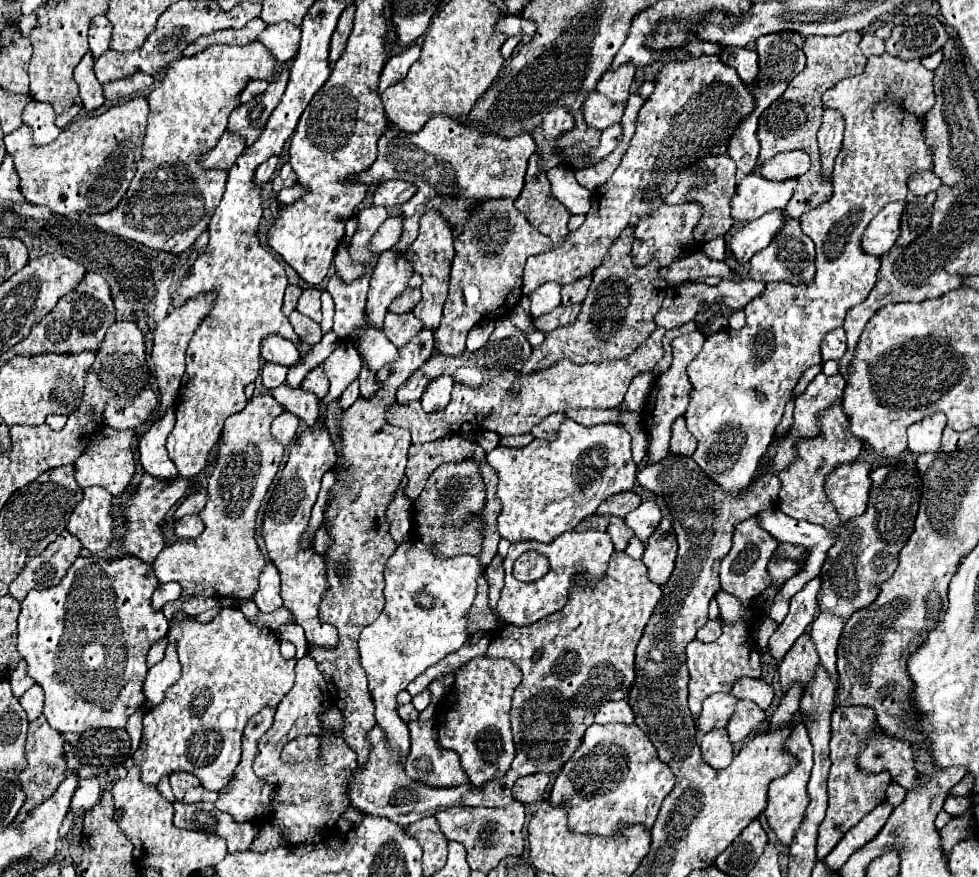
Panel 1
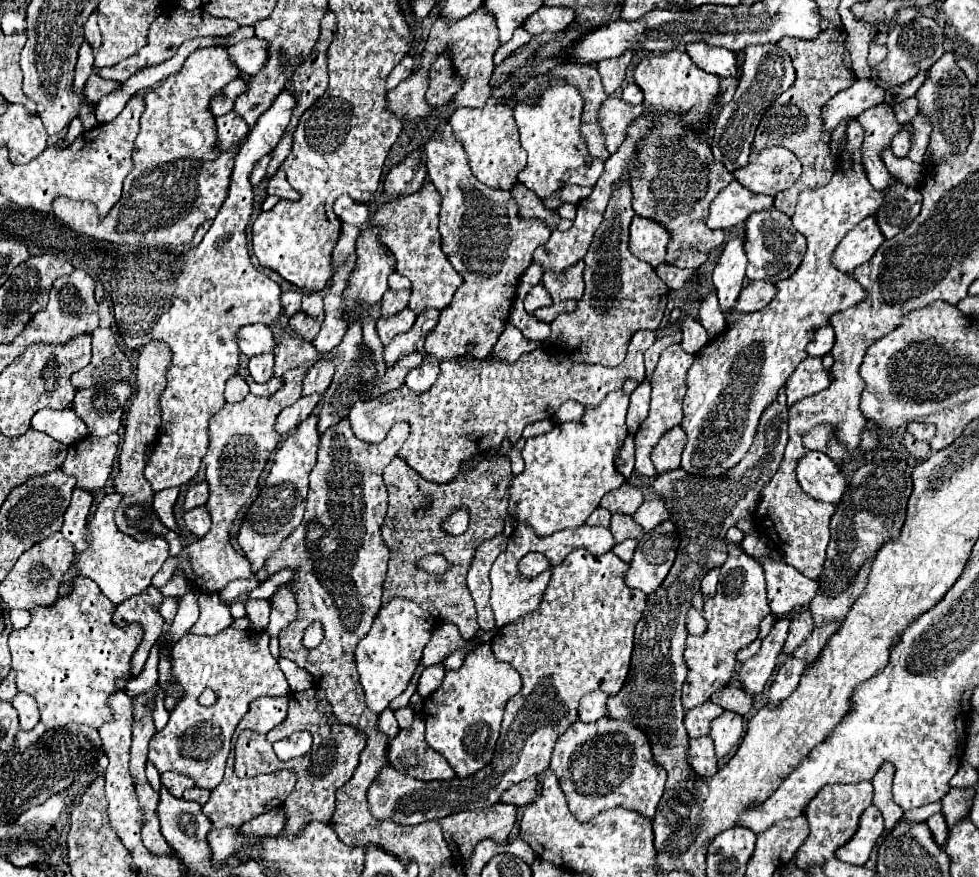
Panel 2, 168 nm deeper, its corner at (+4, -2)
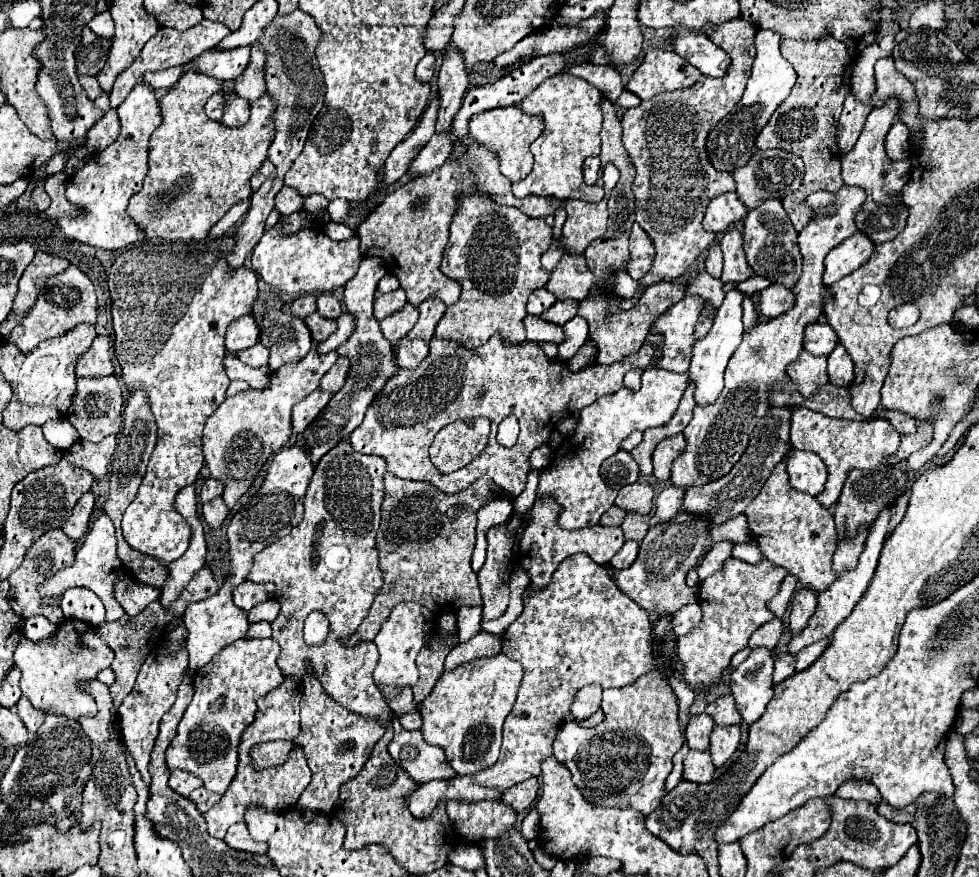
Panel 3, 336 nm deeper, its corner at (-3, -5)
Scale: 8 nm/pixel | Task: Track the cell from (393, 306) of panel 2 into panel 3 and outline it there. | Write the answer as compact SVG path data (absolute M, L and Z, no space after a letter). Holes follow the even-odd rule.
M399 288L391 294L377 294L377 298L375 298L375 318L383 320L383 318L391 316L393 312L401 310L405 304L407 304L407 296L405 296L403 288Z

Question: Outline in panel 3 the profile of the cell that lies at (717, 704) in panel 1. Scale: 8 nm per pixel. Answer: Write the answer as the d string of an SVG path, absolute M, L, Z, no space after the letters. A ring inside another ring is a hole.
M707 712L697 714L697 716L691 716L689 726L687 726L689 748L707 750L709 748L709 734L711 734L713 726L715 726L715 722L713 722L713 718Z

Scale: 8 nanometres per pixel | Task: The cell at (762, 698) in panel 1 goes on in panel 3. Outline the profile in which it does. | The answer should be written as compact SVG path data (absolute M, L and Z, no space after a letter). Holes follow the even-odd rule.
M729 694L729 696L721 696L721 698L717 698L715 702L707 704L705 712L707 712L709 716L713 716L715 724L727 726L727 724L741 724L741 722L743 722L743 718L741 718L741 714L739 714L739 710L737 710L735 698L733 698L731 694Z

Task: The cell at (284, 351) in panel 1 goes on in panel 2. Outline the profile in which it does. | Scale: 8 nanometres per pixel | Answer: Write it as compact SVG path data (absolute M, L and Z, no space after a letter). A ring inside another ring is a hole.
M256 323L256 325L246 325L242 329L238 329L238 349L252 357L252 355L260 355L264 351L274 351L276 347L276 339L272 335L272 331L262 325L262 323Z

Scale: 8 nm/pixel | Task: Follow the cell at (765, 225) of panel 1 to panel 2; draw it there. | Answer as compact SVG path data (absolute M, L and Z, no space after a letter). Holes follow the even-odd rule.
M736 237L726 243L722 257L712 273L712 281L718 293L718 303L724 315L728 315L734 309L736 299L744 287L744 267L746 267L744 239Z

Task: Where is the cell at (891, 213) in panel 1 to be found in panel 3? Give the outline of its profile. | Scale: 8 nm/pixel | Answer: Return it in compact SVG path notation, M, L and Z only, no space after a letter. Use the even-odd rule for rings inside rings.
M855 232L851 238L843 240L825 258L825 284L833 284L853 270L861 268L875 252L875 244L865 232Z

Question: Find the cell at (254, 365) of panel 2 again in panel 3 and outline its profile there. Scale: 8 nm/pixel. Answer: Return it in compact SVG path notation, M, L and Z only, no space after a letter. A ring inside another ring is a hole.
M255 344L253 348L247 348L245 352L239 352L237 358L241 362L245 362L247 366L261 368L261 366L267 366L269 364L269 350L263 344Z

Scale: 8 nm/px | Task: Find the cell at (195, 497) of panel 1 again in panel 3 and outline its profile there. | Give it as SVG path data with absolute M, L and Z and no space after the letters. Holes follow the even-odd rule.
M209 478L201 486L201 494L199 496L201 496L201 502L205 504L205 502L209 502L209 500L221 496L221 494L223 494L223 484L219 480L215 480L215 478Z

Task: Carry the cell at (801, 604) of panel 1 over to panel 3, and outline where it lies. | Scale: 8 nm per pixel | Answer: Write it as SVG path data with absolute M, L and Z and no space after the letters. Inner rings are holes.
M763 646L753 648L749 658L743 664L739 664L739 668L733 670L733 674L731 674L731 692L735 696L737 708L739 708L745 724L753 724L765 712L765 706L773 698L773 678L771 678L773 670L775 670L773 650L763 648Z

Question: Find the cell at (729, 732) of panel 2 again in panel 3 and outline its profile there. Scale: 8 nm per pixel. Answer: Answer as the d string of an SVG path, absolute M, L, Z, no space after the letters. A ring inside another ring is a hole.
M715 726L713 728L709 752L711 752L715 768L723 766L733 756L733 752L739 746L739 740L741 740L741 728L739 726Z

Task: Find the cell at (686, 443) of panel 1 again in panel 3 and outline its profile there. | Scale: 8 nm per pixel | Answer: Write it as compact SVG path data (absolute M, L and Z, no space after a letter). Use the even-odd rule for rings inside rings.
M677 434L671 438L665 438L653 452L653 468L655 468L655 478L657 480L669 480L671 478L671 466L675 458L683 452L685 448L685 436Z

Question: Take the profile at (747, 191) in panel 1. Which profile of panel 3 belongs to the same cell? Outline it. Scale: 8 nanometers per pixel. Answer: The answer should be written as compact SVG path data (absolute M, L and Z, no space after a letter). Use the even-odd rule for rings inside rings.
M725 192L707 206L703 228L709 232L725 232L731 224L743 220L745 214L747 214L747 206L739 200L737 192Z

